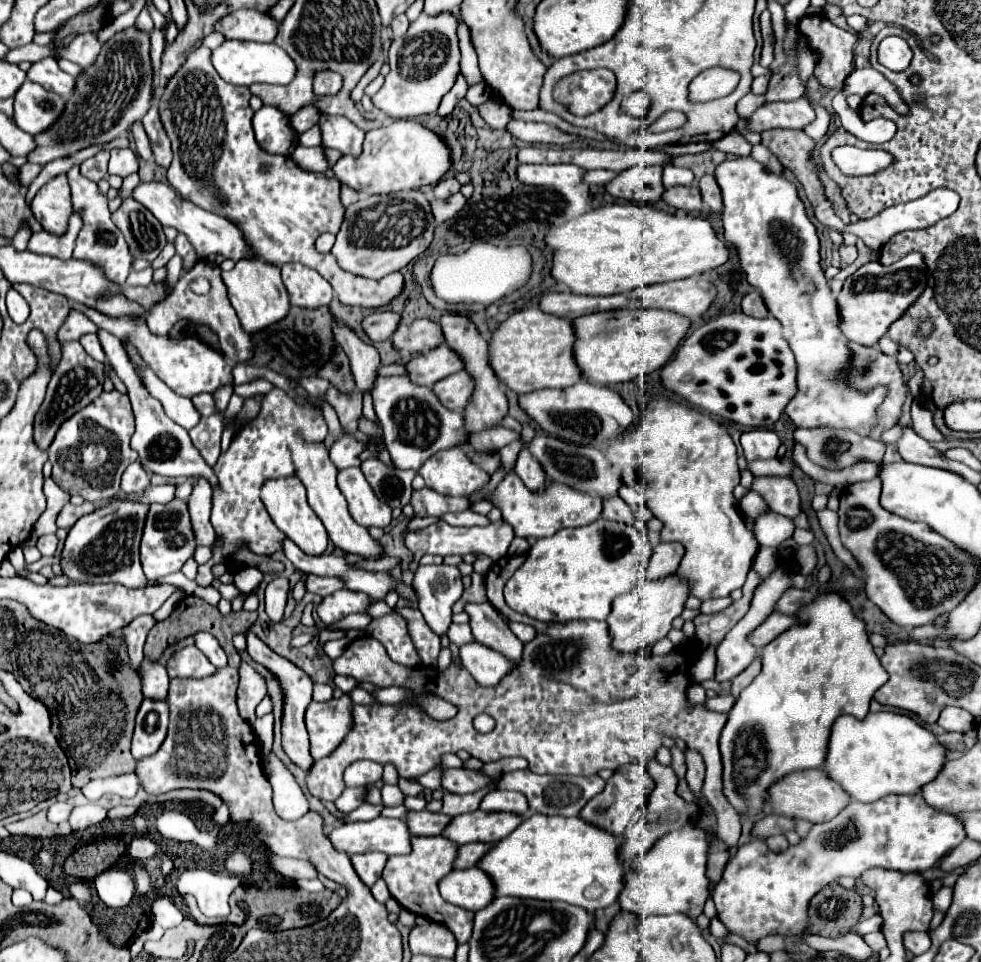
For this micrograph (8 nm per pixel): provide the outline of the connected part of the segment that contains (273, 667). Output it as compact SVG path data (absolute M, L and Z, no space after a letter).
M247 633L247 653L253 661L261 663L263 667L267 667L279 681L281 691L283 691L283 719L281 719L281 741L283 741L283 749L289 755L289 759L293 763L297 763L303 771L313 763L311 753L309 753L309 737L307 737L307 729L303 723L303 715L307 705L311 703L311 691L313 691L313 683L311 679L293 663L289 663L287 659L279 657L277 653L273 653L255 633Z

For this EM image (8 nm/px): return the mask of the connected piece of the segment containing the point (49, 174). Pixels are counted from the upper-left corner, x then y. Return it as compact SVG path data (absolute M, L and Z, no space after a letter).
M89 147L87 151L79 151L79 153L75 153L75 155L71 155L71 157L67 157L67 159L57 159L57 161L51 161L51 163L47 163L45 167L43 167L43 171L39 173L39 177L31 183L31 187L29 187L29 201L33 199L33 195L39 191L39 187L43 185L43 183L47 183L49 179L53 179L55 175L59 175L59 173L67 173L67 169L71 169L73 165L79 165L83 159L87 159L87 157L91 157L93 153L97 153L101 147Z

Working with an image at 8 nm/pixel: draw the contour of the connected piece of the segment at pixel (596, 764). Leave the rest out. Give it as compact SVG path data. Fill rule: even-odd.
M499 603L495 609L501 615L509 617L511 621L527 623L537 629L535 641L525 645L525 653L523 653L525 679L515 679L515 675L507 673L507 677L503 679L503 683L499 683L499 687L485 689L485 687L477 687L471 675L465 669L457 669L455 665L451 665L447 671L437 671L429 667L409 669L409 667L393 663L385 647L367 635L355 639L345 649L345 653L339 659L335 659L335 673L351 675L351 677L357 677L359 681L371 681L379 687L403 685L415 693L435 693L455 703L459 707L459 713L449 721L435 721L429 715L425 715L419 707L413 707L413 705L373 705L373 707L353 705L353 731L343 739L343 743L329 757L315 761L305 773L305 783L313 797L321 801L335 801L345 789L345 781L343 781L345 767L349 767L351 763L359 759L371 759L381 765L393 763L401 777L411 779L439 767L441 757L445 753L457 753L459 749L465 749L473 757L483 759L485 763L497 761L501 757L513 757L513 755L525 757L529 761L529 769L539 775L543 773L595 775L601 769L615 771L617 767L625 763L633 763L633 761L647 765L647 759L655 757L655 751L661 747L661 737L665 735L665 737L681 737L687 743L687 747L697 749L703 755L703 761L707 767L705 781L703 781L705 783L703 795L709 801L709 805L715 809L717 835L729 849L737 845L739 835L741 835L741 823L739 823L739 813L731 807L731 803L723 795L723 777L721 777L723 767L721 767L721 753L719 753L719 735L727 721L727 715L707 711L703 705L695 705L695 707L687 705L685 691L689 687L689 679L685 673L685 659L679 653L671 655L671 663L667 657L665 659L655 657L653 661L653 657L645 657L645 655L639 655L639 657L615 655L615 651L611 651L609 647L605 621L543 623L527 615L519 615L517 611L511 611L507 603ZM479 713L493 715L497 723L495 729L487 735L481 735L473 727L473 719Z

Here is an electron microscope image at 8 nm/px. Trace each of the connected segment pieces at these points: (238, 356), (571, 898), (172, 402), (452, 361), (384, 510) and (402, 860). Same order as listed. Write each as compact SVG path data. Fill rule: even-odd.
M197 263L189 273L185 273L177 281L177 285L173 287L171 295L151 309L151 313L147 315L147 325L149 325L149 329L153 333L165 335L165 333L169 333L175 327L175 323L179 323L183 319L187 319L187 321L191 321L195 325L207 325L213 333L221 335L219 337L221 349L231 361L245 363L253 355L253 347L251 347L249 335L243 331L243 327L239 323L239 317L235 315L235 309L231 307L231 301L227 297L227 287L225 287L225 283L221 279L221 269L215 263ZM197 277L205 277L211 283L209 293L197 295L197 293L191 291L191 281L195 281Z
M533 813L529 819L523 819L513 833L495 843L495 847L491 847L487 855L483 855L477 867L481 871L487 871L487 875L495 883L495 897L509 895L539 901L565 901L593 913L595 909L615 903L619 891L623 889L623 875L629 871L629 867L621 865L617 849L619 837L595 829L579 817L547 817Z
M125 341L125 345L127 345L129 355L133 355L133 359L141 365L143 379L145 379L145 387L147 387L147 391L149 391L153 397L157 397L157 399L161 401L161 405L163 405L163 409L165 409L165 415L167 415L169 419L173 419L175 423L179 423L183 429L195 427L201 417L199 417L199 413L195 411L191 399L189 399L189 397L179 397L177 393L173 393L173 391L171 391L161 379L157 379L155 373L151 373L151 369L141 361L141 357L139 357L137 351L135 351L135 347L129 345L127 341Z
M443 343L427 353L421 353L409 359L405 363L405 369L407 369L407 377L411 379L411 383L431 387L439 379L461 371L463 363L459 363L459 355L455 355L455 351L451 351Z
M359 467L339 471L339 489L349 503L351 517L363 527L389 527L391 523L391 507L373 495L365 475Z
M439 835L437 837L411 837L411 853L389 857L383 869L383 881L387 883L391 897L395 897L401 903L401 907L409 909L415 915L433 919L435 923L443 923L447 929L451 929L457 943L463 945L471 937L475 913L455 907L451 903L445 907L445 901L441 905L441 895L437 889L439 879L451 871L455 851L457 851L457 843L451 843L449 839L439 837Z

